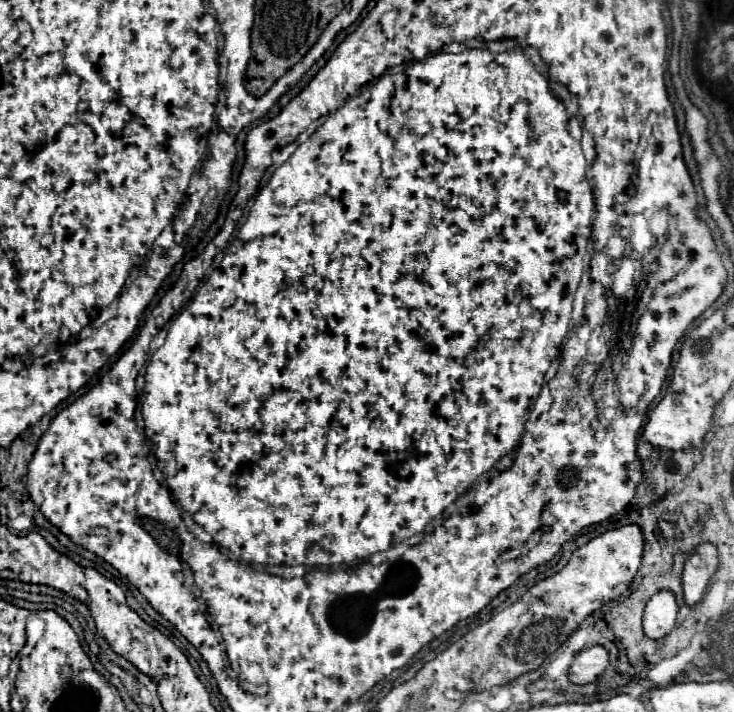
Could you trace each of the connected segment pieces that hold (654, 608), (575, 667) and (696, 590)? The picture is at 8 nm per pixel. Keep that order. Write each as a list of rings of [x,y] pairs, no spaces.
[[[672,590],[656,592],[644,610],[644,632],[648,638],[664,638],[676,624],[678,604]]]
[[[592,646],[574,656],[570,666],[570,682],[574,684],[590,684],[594,682],[608,666],[608,652],[604,646]]]
[[[710,542],[698,544],[696,550],[688,556],[684,574],[682,574],[684,600],[688,606],[694,606],[702,600],[704,588],[714,576],[716,566],[718,566],[718,552],[716,552],[716,546]]]

